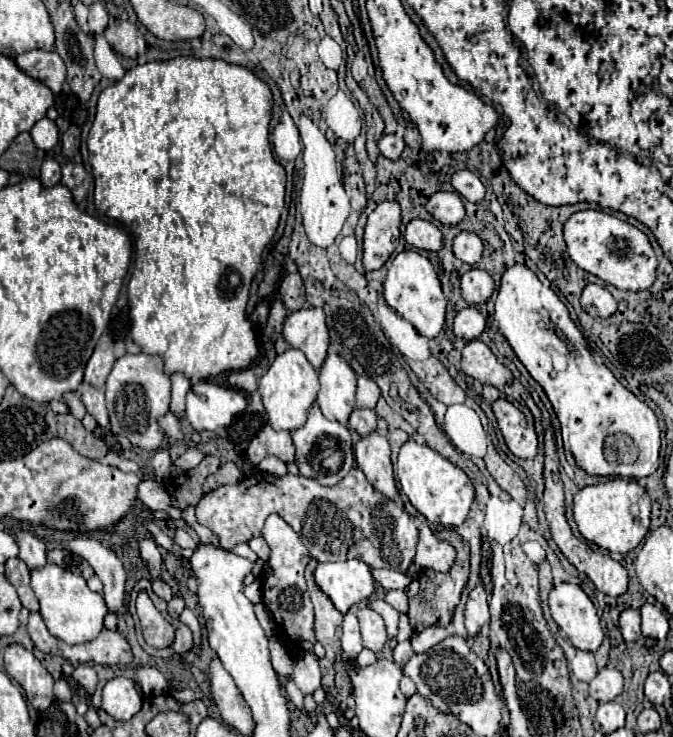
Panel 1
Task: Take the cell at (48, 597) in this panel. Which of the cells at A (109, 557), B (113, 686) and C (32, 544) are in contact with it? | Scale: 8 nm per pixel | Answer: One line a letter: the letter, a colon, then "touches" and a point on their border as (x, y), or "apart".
A: touches (105, 602)
B: apart
C: touches (39, 568)

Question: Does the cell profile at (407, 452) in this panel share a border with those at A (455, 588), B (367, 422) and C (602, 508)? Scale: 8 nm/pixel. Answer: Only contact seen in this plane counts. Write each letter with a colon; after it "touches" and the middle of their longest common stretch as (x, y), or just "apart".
A: touches (445, 527)
B: apart
C: apart

